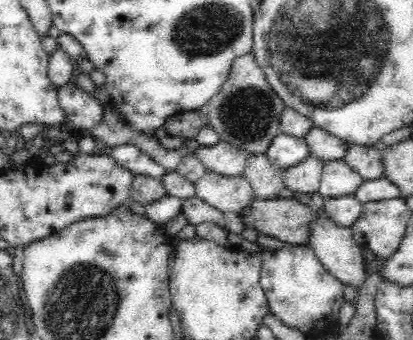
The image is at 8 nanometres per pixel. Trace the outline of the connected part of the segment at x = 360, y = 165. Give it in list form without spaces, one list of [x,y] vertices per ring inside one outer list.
[[[348,144],[343,160],[364,181],[375,180],[384,177],[382,152],[382,150],[377,149],[375,146]]]

